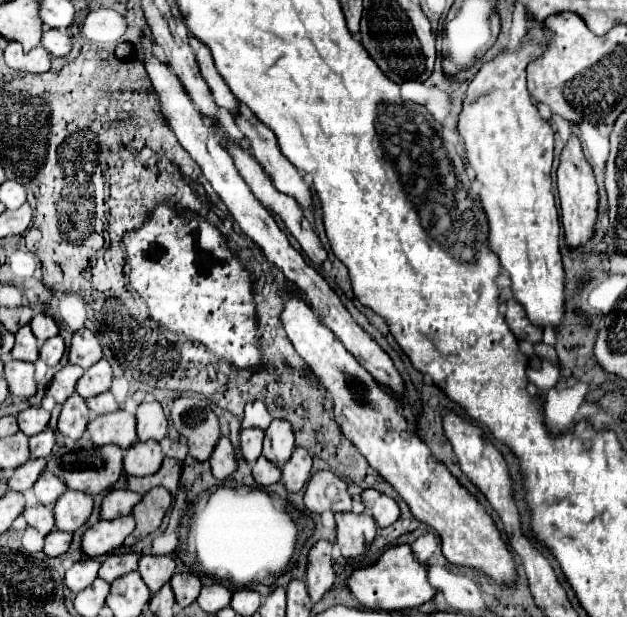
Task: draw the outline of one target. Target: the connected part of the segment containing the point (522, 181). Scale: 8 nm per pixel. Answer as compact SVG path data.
M540 23L530 25L532 33L520 43L514 53L504 53L498 59L484 63L478 75L468 85L462 113L458 119L458 131L466 145L466 159L476 171L480 181L480 203L488 217L488 243L498 255L500 265L508 271L514 297L522 303L528 319L538 327L556 329L564 319L564 267L560 255L560 221L558 207L552 193L552 159L554 159L554 133L552 127L540 117L526 89L526 65L532 57L538 57L548 43L548 35L540 31Z

